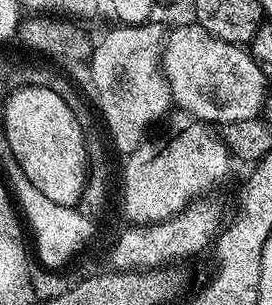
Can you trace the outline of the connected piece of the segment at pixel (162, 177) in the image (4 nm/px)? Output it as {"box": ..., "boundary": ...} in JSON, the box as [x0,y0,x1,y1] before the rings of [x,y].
{"box":[121,120,231,226],"boundary":[[[196,120],[188,123],[158,154],[150,156],[146,162],[133,162],[125,170],[125,183],[121,186],[121,206],[125,209],[128,220],[135,226],[154,226],[157,222],[166,222],[178,214],[184,213],[204,194],[209,194],[229,174],[231,151],[225,144],[225,139],[217,134],[208,122]]]}

